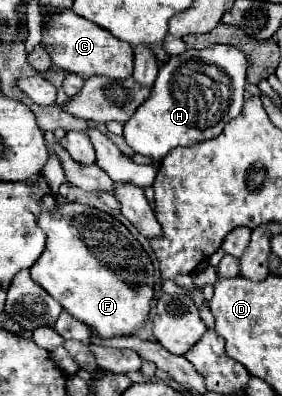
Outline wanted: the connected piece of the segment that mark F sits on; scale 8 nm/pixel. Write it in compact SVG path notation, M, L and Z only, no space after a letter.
M69 202L55 206L53 212L41 214L39 226L47 234L45 252L31 268L31 276L39 286L43 286L71 316L85 322L101 338L131 336L145 326L155 294L155 270L143 246L119 220L101 210Z

